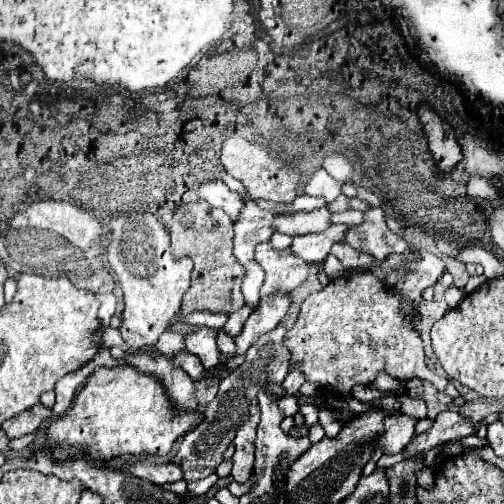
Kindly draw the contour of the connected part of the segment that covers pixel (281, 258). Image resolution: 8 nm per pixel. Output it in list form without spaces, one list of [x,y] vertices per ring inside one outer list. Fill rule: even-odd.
[[[268,243],[256,247],[256,261],[264,269],[264,285],[262,285],[262,299],[272,297],[274,293],[288,295],[294,291],[308,275],[308,265],[302,259],[290,255],[290,249],[276,251]]]

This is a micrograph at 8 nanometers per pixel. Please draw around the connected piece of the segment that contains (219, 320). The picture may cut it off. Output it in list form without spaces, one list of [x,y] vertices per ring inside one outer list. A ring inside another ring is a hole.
[[[196,311],[196,313],[190,313],[188,317],[176,317],[178,321],[184,321],[184,323],[192,323],[192,325],[206,325],[206,327],[212,327],[212,329],[220,329],[226,325],[226,319],[228,315],[216,315],[216,313],[210,313],[210,311]]]

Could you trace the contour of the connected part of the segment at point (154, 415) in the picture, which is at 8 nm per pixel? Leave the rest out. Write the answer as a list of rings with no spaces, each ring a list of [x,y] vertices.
[[[132,365],[96,369],[86,385],[76,393],[72,407],[48,423],[48,437],[64,437],[60,451],[84,451],[94,461],[110,461],[122,455],[166,457],[172,443],[200,423],[198,411],[168,411],[164,387],[156,377],[138,373]]]

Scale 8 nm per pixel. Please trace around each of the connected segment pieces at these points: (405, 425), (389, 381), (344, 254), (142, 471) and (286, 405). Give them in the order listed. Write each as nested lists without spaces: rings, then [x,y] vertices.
[[[404,413],[384,417],[384,433],[376,437],[374,449],[382,449],[384,455],[400,453],[414,437],[414,425],[416,419],[406,417]]]
[[[382,371],[376,375],[372,387],[376,387],[378,391],[398,391],[402,385],[400,385],[400,379],[396,377],[390,377],[390,375],[382,375]]]
[[[346,243],[334,245],[330,253],[336,255],[336,257],[342,261],[344,269],[368,269],[368,265],[372,263],[372,257],[370,257],[370,255],[358,253],[358,251],[350,249]]]
[[[136,463],[130,467],[130,473],[142,479],[148,479],[156,485],[168,485],[176,481],[184,481],[182,467],[176,463]]]
[[[287,397],[278,400],[278,406],[283,412],[284,416],[294,416],[299,411],[297,399],[294,397]]]

